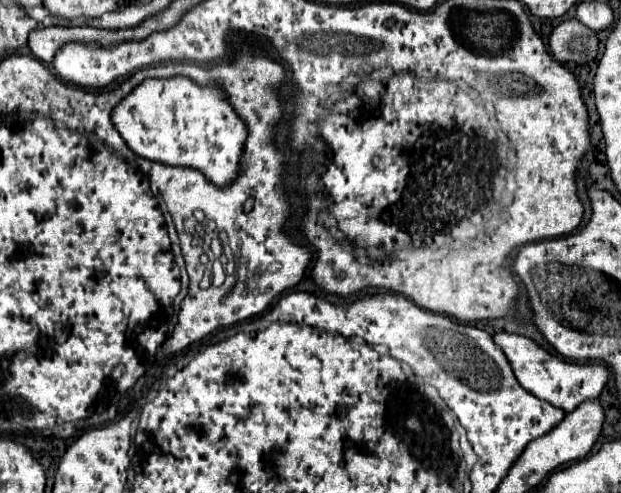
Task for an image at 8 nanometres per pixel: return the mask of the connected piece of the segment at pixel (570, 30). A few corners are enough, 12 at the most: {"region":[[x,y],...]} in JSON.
{"region":[[579,19],[557,25],[549,49],[559,63],[597,57],[597,33]]}

